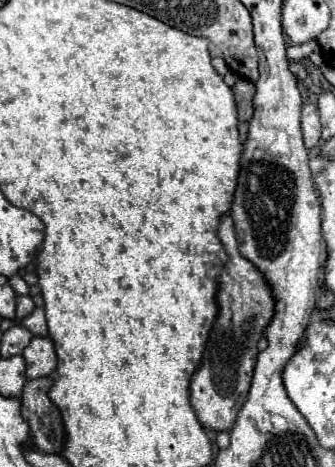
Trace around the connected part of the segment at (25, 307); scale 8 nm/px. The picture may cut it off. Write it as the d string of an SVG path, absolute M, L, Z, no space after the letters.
M29 295L17 297L17 319L19 321L23 321L27 315L31 315L33 309L35 309L35 303L33 303L33 299Z

